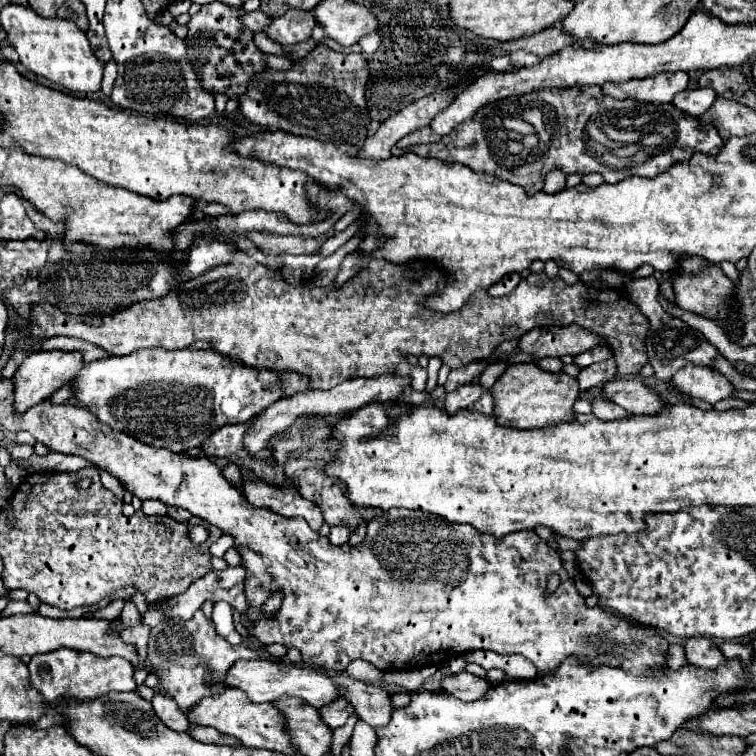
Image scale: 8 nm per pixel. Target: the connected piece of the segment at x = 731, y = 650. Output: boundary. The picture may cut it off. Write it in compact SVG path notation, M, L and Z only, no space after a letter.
M722 642L720 650L726 658L740 658L742 662L748 662L748 658L752 656L752 648L742 642Z

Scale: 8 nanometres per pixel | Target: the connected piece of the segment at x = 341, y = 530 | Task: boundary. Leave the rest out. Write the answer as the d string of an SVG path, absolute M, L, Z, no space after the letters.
M334 526L328 538L332 544L340 546L349 542L350 532L352 530L348 530L348 526Z

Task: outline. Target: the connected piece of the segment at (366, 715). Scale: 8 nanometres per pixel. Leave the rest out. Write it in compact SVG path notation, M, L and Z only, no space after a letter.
M334 674L330 678L336 682L336 686L340 686L340 690L344 690L344 698L354 706L354 712L360 720L368 722L374 728L386 726L390 722L390 694L382 686L366 684L346 674Z

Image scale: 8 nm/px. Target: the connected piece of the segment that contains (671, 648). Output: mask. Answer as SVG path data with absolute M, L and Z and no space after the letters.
M668 644L668 652L666 652L666 664L670 668L678 668L682 666L682 662L686 660L684 656L684 648L680 644Z

